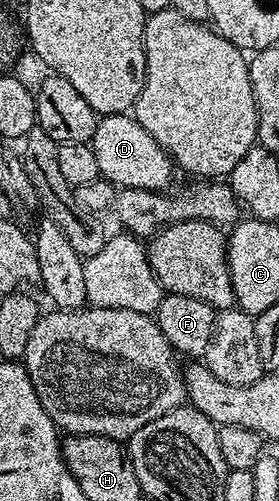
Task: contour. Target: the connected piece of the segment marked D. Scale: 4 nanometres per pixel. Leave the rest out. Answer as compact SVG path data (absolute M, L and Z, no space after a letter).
M131 114L97 118L90 146L94 149L101 176L117 188L164 191L173 186L174 164L171 157L160 148L158 141L154 141L154 137L150 137L150 133L146 133L146 129L142 129L142 125L138 125Z

